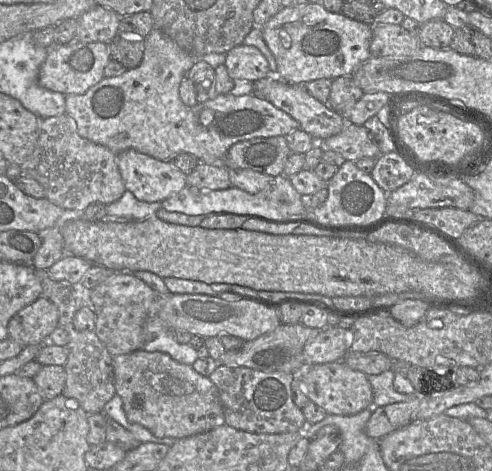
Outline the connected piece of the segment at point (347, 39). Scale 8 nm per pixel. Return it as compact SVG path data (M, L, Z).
M321 3L283 7L262 26L262 36L277 63L277 77L288 84L305 85L322 78L333 80L351 76L359 65L371 57L372 26L352 20L342 13L331 13Z

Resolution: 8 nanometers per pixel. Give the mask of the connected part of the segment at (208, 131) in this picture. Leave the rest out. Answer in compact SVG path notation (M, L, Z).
M153 29L143 40L144 54L138 67L128 69L119 76L103 78L85 93L65 95L65 114L72 120L81 137L102 145L115 154L134 149L155 159L169 161L179 153L187 153L202 163L223 164L227 151L237 142L254 138L286 136L300 128L299 123L286 112L253 94L217 95L192 107L185 105L179 96L179 86L199 60L157 29Z

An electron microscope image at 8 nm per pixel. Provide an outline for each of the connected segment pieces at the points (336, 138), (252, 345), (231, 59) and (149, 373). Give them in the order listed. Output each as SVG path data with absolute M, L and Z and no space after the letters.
M347 123L344 130L324 141L316 141L323 149L339 153L345 160L355 162L360 158L374 158L380 155L377 139L363 125Z
M301 323L280 324L276 329L261 335L260 337L246 341L236 351L227 351L220 364L229 367L247 367L263 372L292 372L299 373L304 369L303 349L310 337L315 337L321 330L306 327Z
M241 44L226 54L224 66L235 84L253 83L269 75L265 56L255 46Z
M143 349L112 357L115 391L123 400L127 418L155 436L179 440L226 424L216 385L191 365L179 363L164 352L147 352Z

